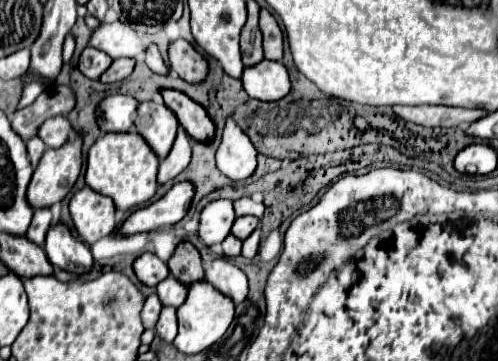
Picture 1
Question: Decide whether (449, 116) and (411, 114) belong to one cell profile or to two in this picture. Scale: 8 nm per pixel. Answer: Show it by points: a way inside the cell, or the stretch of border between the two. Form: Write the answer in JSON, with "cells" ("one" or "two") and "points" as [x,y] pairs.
{"cells":"one","points":[[430,112]]}

